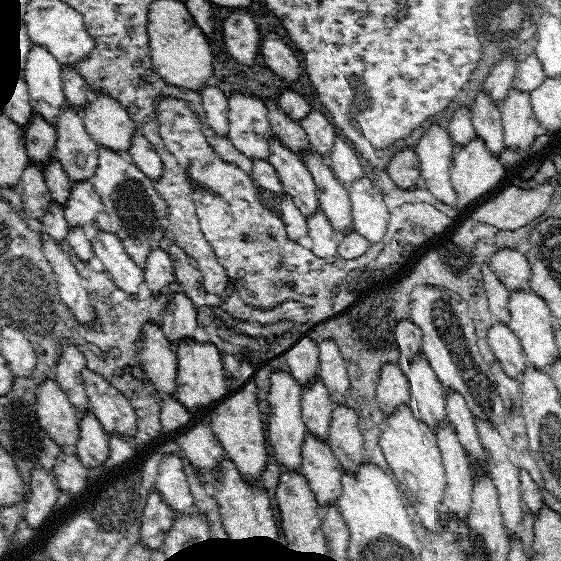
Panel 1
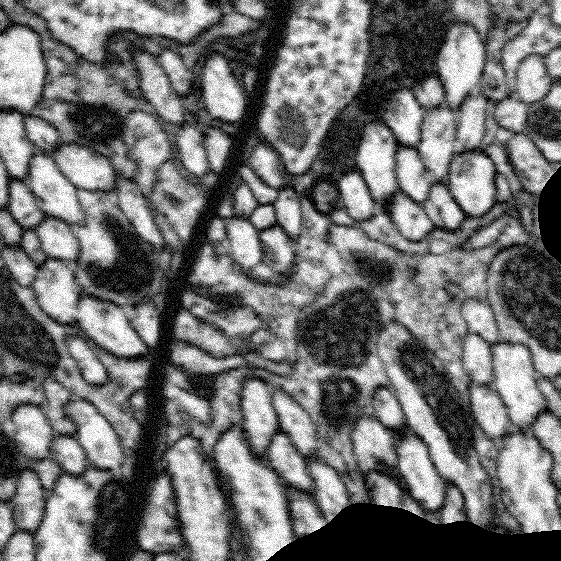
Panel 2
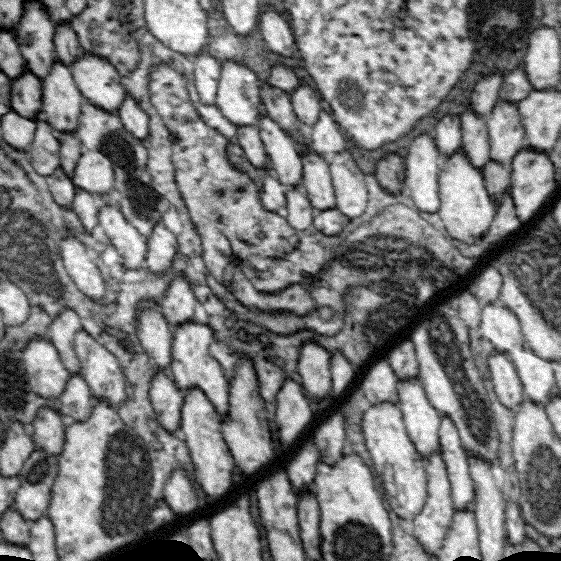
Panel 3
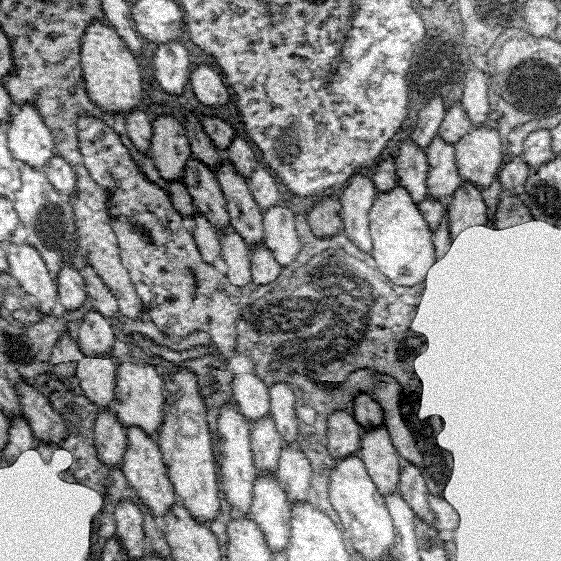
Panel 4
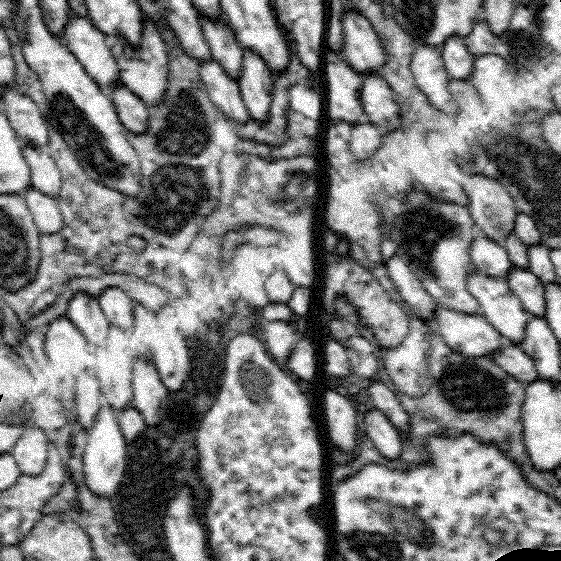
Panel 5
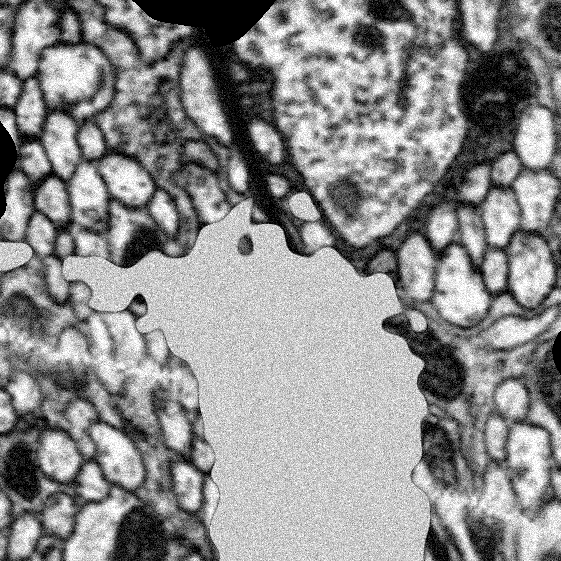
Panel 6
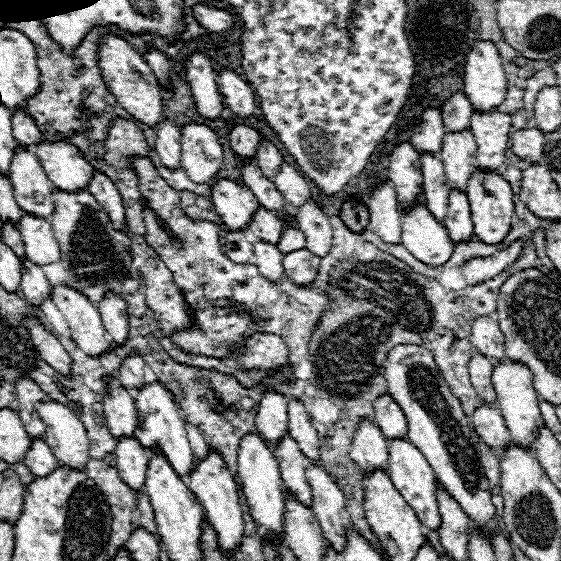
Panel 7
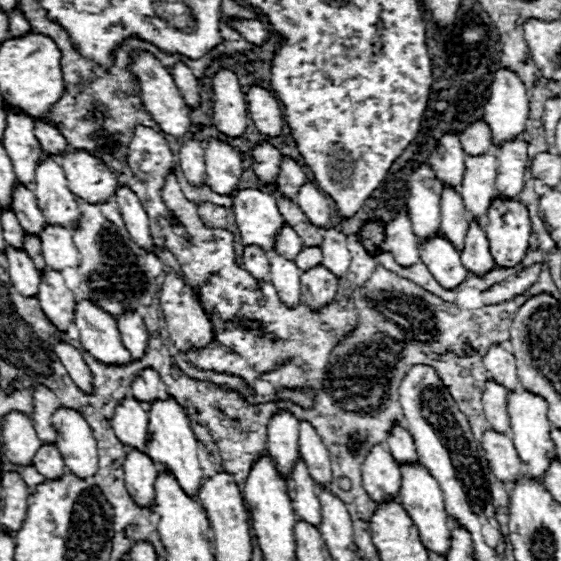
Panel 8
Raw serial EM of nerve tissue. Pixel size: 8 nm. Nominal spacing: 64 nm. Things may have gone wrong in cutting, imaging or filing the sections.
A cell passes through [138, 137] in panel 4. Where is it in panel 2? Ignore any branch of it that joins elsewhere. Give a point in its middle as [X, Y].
[191, 143]

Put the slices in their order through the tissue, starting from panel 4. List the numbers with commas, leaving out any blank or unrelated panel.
4, 1, 3, 6, 7, 8, 2, 5

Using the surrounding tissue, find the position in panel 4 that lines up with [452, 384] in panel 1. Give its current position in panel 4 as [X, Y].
[413, 470]

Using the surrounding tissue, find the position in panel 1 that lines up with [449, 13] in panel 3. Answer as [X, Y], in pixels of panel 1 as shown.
[452, 14]

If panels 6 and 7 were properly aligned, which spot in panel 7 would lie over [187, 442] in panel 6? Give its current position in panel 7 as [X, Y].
[126, 408]

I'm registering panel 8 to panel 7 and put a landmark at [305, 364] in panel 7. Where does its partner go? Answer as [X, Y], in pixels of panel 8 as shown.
[316, 374]

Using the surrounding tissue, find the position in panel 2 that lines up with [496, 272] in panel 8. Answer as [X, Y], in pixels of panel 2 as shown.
[463, 215]

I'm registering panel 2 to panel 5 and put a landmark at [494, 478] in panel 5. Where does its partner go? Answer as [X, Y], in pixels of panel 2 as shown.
[71, 31]

